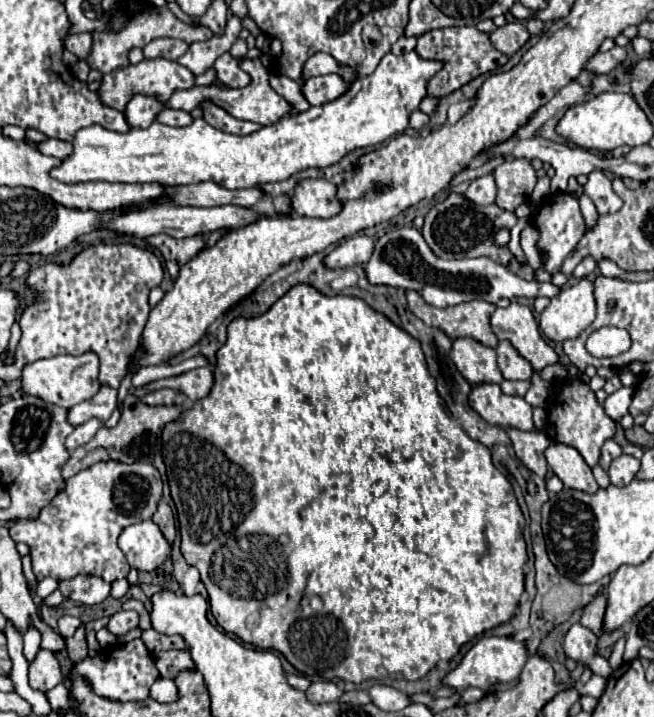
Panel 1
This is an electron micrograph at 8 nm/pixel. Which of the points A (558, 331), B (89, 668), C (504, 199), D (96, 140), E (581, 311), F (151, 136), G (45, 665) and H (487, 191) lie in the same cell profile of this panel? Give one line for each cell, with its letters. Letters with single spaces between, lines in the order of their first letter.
A E
B
C
D F
G
H

